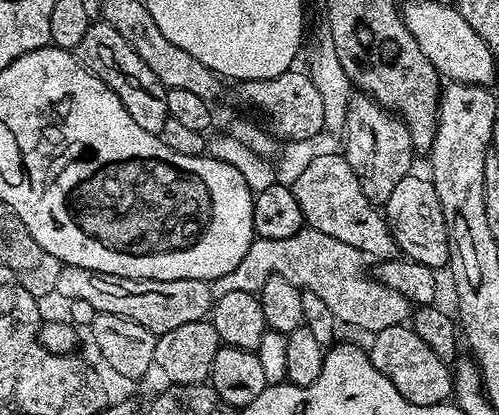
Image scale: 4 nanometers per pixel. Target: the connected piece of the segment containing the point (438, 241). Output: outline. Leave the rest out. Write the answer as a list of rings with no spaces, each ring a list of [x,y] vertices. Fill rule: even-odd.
[[[416,176],[404,177],[394,186],[390,199],[383,202],[382,212],[401,254],[410,261],[417,261],[440,271],[443,270],[443,265],[445,268],[452,260],[442,203],[438,199],[438,191],[434,191],[431,180],[427,176]]]

